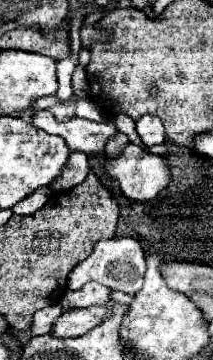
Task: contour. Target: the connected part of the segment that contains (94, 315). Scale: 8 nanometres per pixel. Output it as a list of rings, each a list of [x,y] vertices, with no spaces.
[[[110,305],[70,309],[70,311],[62,313],[62,319],[58,319],[58,323],[54,325],[52,335],[80,337],[80,335],[88,333],[92,327],[98,327],[106,317],[110,317]]]

